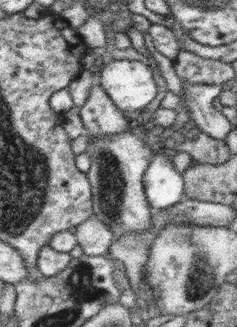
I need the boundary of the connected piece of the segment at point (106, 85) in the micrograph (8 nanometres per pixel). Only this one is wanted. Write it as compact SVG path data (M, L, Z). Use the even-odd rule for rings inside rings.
M114 59L95 71L99 86L122 113L142 113L158 93L154 72L142 61Z

